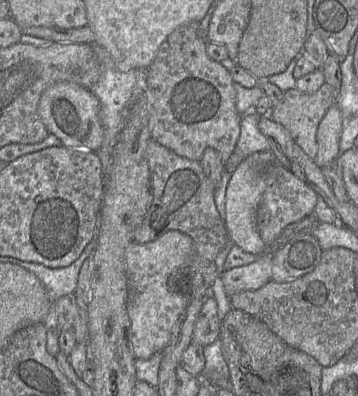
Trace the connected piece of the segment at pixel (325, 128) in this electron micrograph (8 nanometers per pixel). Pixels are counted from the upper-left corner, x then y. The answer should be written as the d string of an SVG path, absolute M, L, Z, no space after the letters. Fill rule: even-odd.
M335 102L321 120L316 134L317 155L315 163L319 167L335 161L340 154L340 138L342 135L342 114Z

